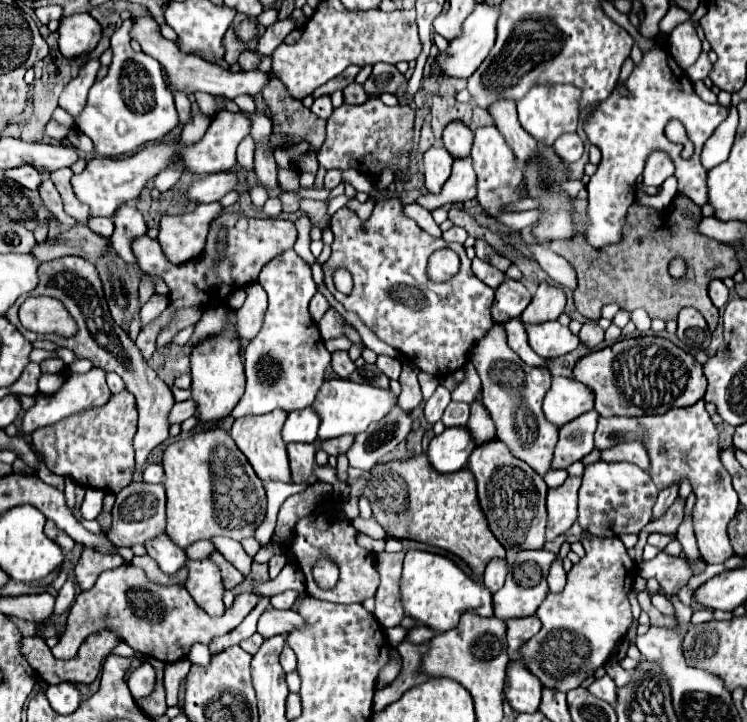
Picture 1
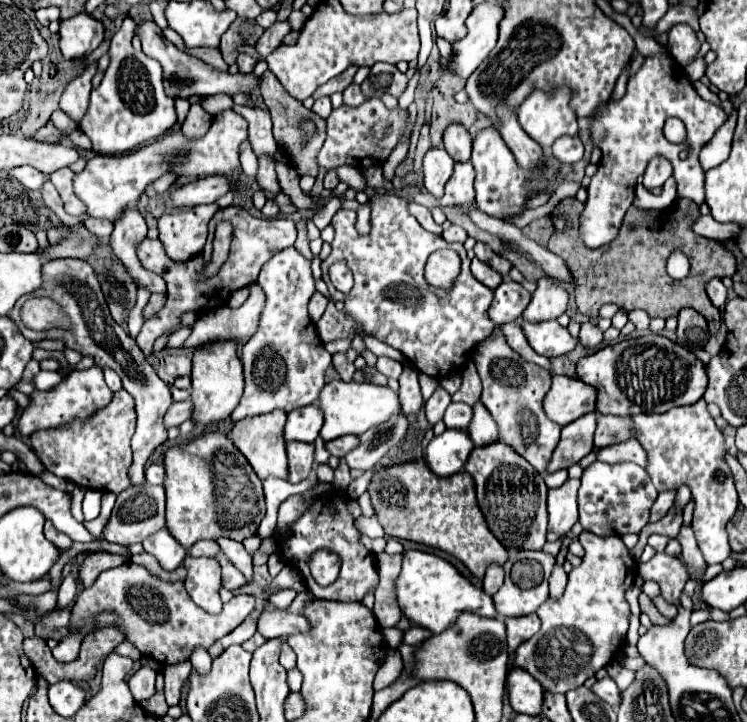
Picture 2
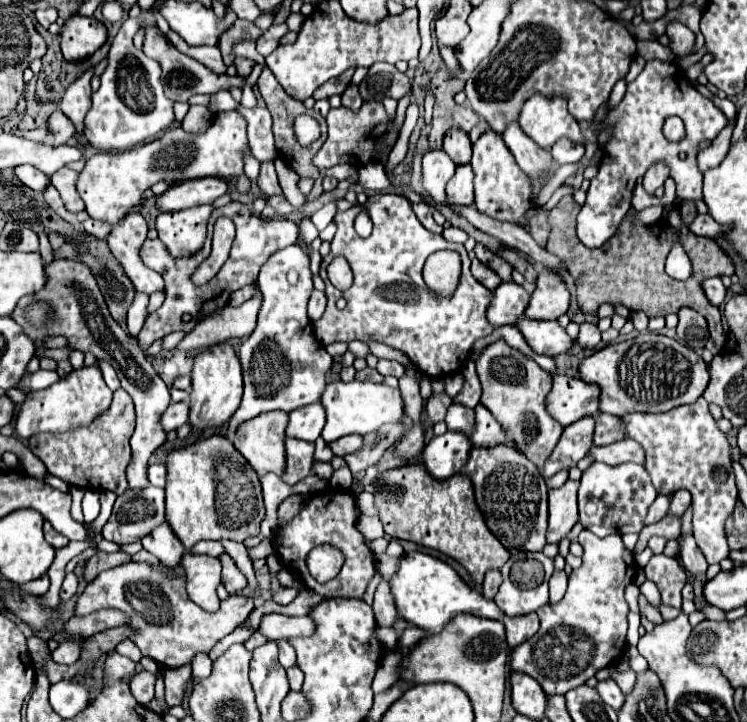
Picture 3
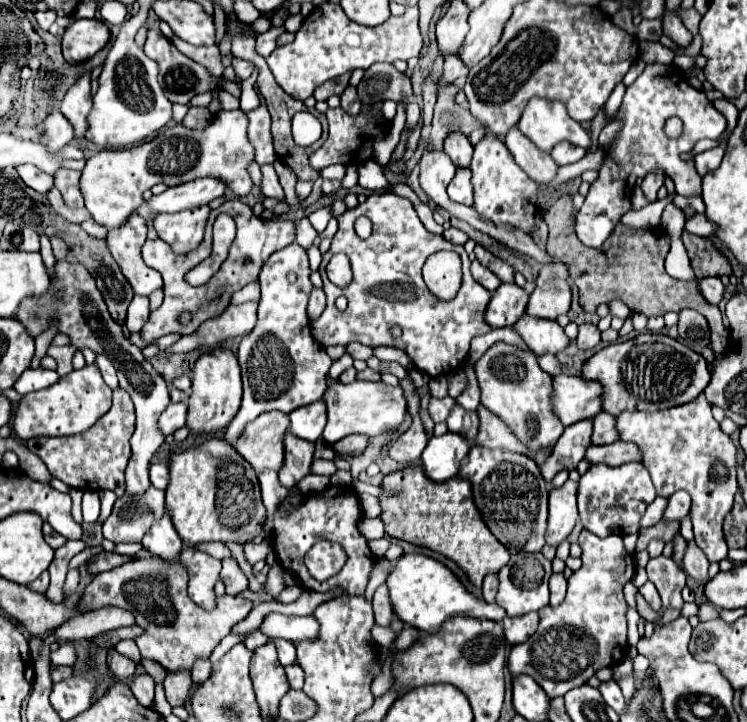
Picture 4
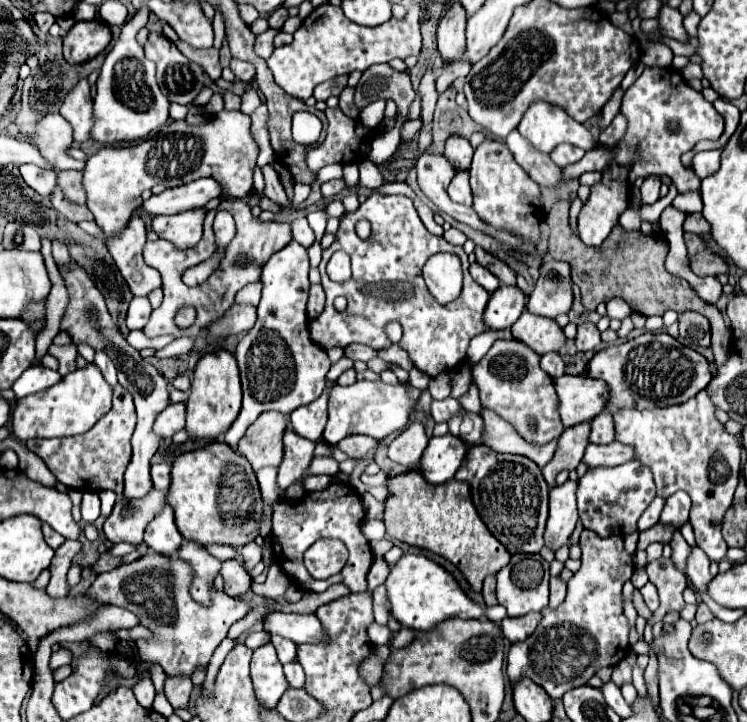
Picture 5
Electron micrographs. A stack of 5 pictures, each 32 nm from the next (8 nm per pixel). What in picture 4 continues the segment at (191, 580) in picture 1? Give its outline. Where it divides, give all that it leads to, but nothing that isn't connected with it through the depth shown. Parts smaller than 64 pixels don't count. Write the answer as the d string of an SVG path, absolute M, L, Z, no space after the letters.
M184 546L184 552L180 552L180 562L186 564L190 572L190 598L206 610L214 608L214 584L220 576L220 560L200 552L196 546Z

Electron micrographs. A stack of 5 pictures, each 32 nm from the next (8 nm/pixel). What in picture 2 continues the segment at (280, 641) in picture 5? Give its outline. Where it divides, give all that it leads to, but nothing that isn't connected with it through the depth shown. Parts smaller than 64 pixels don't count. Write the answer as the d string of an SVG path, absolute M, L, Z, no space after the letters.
M284 640L282 642L282 652L280 652L280 664L286 668L286 670L290 670L290 668L294 668L296 666L296 654L292 652L292 648L288 646L288 642Z

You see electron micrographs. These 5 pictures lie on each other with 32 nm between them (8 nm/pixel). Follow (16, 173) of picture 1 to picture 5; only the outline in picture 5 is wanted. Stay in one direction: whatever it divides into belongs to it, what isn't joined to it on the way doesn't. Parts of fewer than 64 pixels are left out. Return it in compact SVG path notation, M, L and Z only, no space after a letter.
M22 164L20 174L22 174L24 182L30 188L34 188L40 196L50 196L58 188L54 170L44 170L44 168L34 166L34 164Z

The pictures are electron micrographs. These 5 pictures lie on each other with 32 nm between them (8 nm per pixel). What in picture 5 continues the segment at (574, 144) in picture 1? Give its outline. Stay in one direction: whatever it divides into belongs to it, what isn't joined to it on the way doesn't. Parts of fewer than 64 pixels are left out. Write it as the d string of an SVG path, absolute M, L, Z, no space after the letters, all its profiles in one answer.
M560 144L558 148L554 148L550 152L550 158L558 164L558 166L570 166L570 164L576 164L580 158L584 156L584 150L582 148L576 148L572 144Z

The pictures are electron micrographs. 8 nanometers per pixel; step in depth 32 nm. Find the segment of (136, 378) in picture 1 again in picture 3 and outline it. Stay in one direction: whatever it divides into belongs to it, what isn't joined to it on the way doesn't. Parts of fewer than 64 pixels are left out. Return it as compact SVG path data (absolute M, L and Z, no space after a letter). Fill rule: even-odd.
M54 260L50 266L46 266L46 276L48 276L46 288L38 294L24 296L18 302L16 310L12 312L12 318L20 324L24 334L35 342L44 336L60 334L68 338L70 348L80 350L80 352L92 352L96 358L104 358L114 366L114 370L120 376L122 388L132 396L134 406L136 406L136 430L130 440L132 460L126 470L128 490L144 490L144 486L148 486L148 460L154 454L154 450L166 442L166 434L162 432L162 426L160 426L160 416L172 402L168 386L156 374L152 364L146 360L136 340L128 336L114 322L114 318L110 316L106 308L104 296L98 290L96 278L92 276L86 264L76 262L76 260ZM36 301L47 302L50 305L50 319L41 328L28 323L24 315L26 306Z

